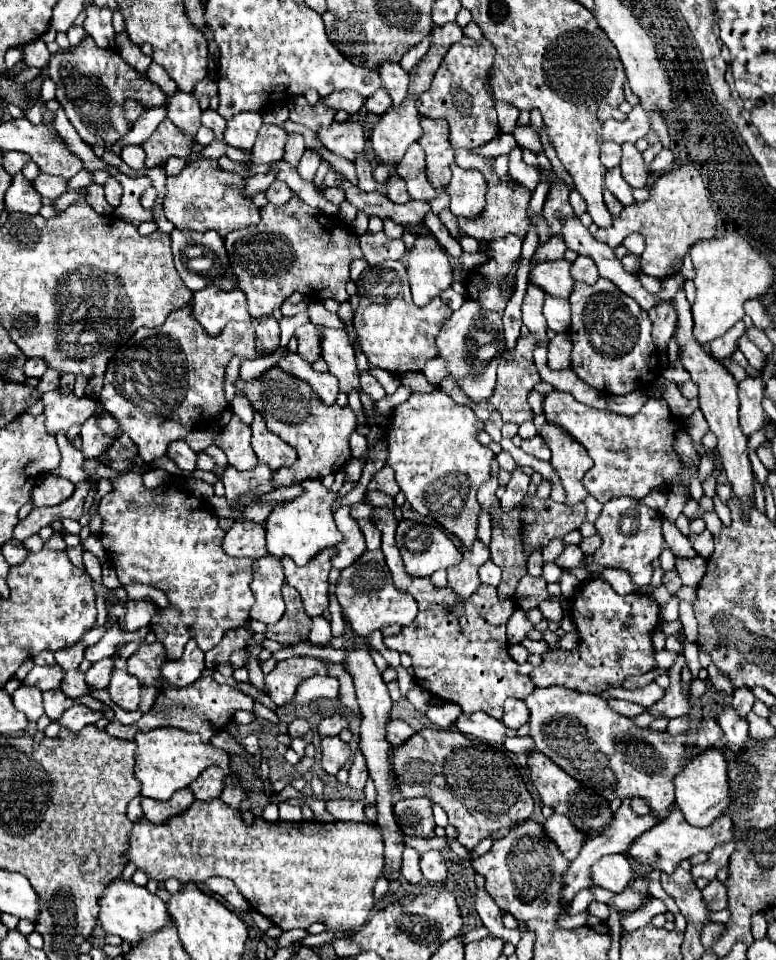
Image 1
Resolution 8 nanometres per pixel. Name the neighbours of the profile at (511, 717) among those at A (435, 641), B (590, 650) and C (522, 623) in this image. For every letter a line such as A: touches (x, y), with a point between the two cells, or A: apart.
A: touches (505, 700)
B: apart
C: apart

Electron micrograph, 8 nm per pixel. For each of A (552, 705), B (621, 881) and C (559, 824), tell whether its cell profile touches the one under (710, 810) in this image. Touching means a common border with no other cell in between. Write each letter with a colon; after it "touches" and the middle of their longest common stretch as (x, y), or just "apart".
A: touches (677, 775)
B: apart
C: apart

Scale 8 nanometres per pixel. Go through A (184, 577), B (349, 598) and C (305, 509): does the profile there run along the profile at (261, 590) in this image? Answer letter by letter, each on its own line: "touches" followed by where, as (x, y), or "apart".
A: touches (251, 591)
B: apart
C: touches (275, 557)

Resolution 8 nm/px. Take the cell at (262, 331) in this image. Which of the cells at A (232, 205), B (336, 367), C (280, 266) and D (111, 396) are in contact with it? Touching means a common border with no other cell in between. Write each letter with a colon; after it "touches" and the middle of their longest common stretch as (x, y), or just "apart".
A: apart
B: apart
C: touches (262, 317)
D: touches (254, 336)

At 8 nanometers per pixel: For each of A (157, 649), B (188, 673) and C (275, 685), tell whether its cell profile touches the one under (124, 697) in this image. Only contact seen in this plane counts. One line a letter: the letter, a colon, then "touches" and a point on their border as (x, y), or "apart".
A: touches (131, 674)
B: apart
C: apart

